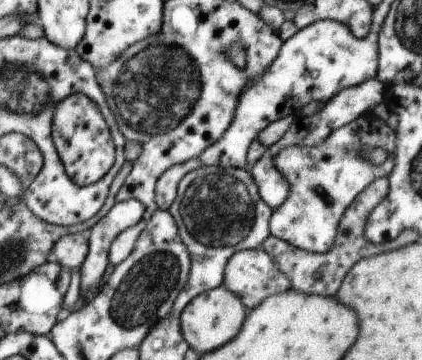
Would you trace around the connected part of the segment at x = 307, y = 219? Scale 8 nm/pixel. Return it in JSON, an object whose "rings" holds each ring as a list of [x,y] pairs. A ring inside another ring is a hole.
{"rings":[[[366,112],[364,115],[359,116],[350,124],[344,125],[343,127],[336,129],[334,132],[331,132],[329,137],[320,146],[316,145],[312,148],[293,146],[292,148],[281,150],[273,160],[273,164],[275,165],[275,168],[287,179],[291,192],[289,193],[287,200],[271,213],[270,235],[280,239],[281,241],[287,242],[289,245],[295,246],[297,249],[303,250],[304,252],[311,252],[314,254],[322,254],[326,252],[330,247],[332,247],[334,237],[336,236],[335,232],[338,228],[338,223],[340,222],[344,211],[352,204],[354,197],[356,197],[356,195],[360,193],[361,190],[364,190],[372,181],[374,181],[374,179],[387,177],[390,174],[394,161],[394,157],[391,155],[392,149],[394,148],[394,140],[395,133],[388,128],[388,125],[386,125],[382,119],[376,119],[372,114]],[[363,146],[367,146],[368,148],[381,148],[384,151],[390,152],[390,156],[388,156],[387,160],[385,160],[382,164],[370,164],[363,158],[363,155],[361,154]]]}

